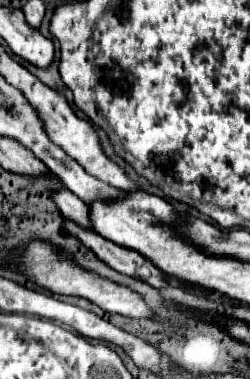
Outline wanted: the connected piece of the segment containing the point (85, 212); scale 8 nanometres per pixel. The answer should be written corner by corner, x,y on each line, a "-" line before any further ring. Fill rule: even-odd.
59,189
55,193
55,201
57,201
57,207
61,209
63,217
71,219
73,223
77,223
79,227
83,227
87,231
93,231
93,225
89,221
89,207
75,193
71,193
69,189

